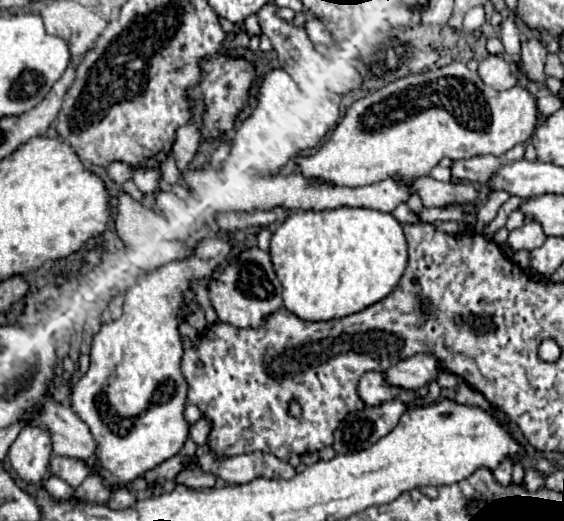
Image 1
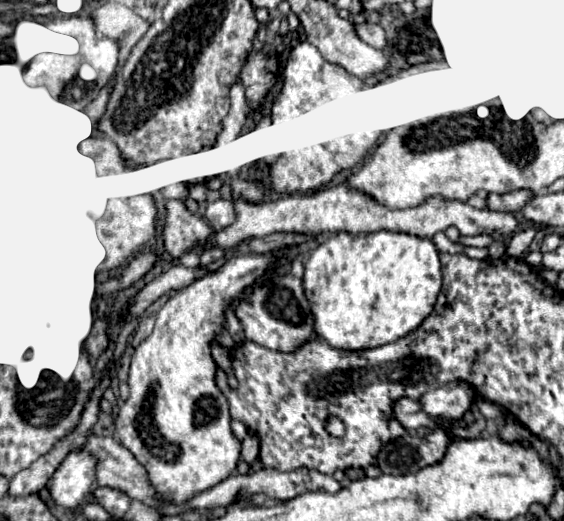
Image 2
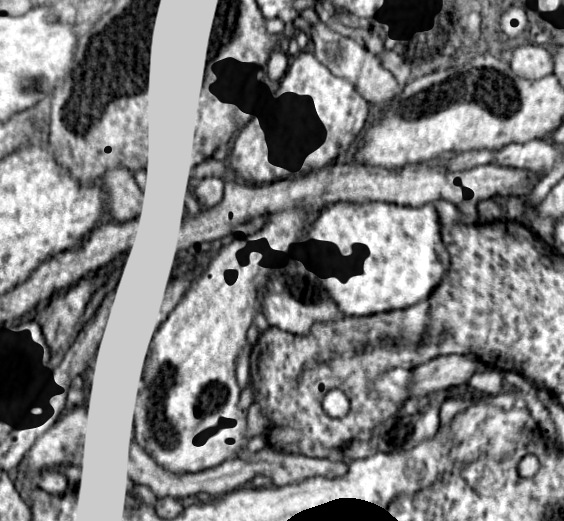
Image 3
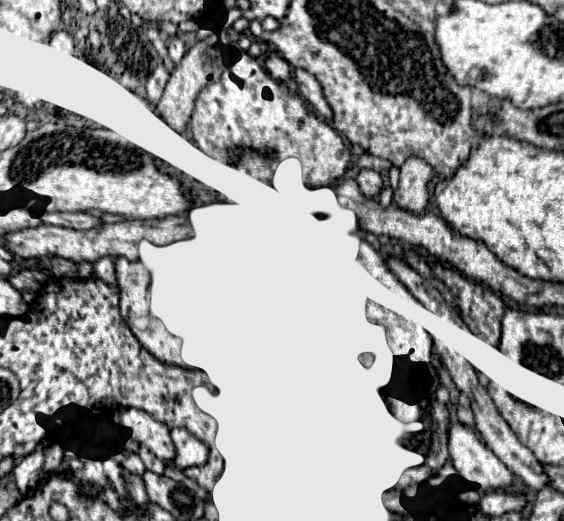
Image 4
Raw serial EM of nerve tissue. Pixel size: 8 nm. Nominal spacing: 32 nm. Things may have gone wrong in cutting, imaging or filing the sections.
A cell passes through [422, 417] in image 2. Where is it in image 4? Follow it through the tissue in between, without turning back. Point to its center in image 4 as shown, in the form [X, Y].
[190, 451]

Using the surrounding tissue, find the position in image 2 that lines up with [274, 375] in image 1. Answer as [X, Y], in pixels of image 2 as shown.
[309, 396]

